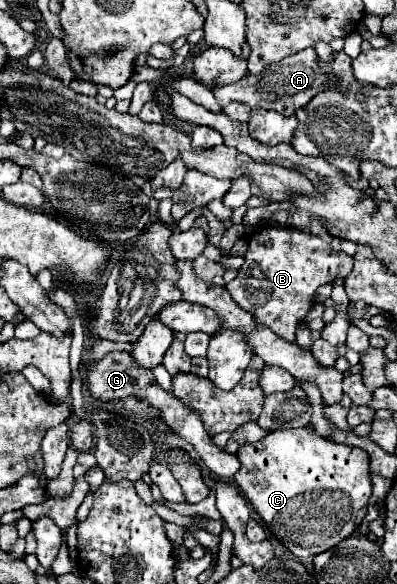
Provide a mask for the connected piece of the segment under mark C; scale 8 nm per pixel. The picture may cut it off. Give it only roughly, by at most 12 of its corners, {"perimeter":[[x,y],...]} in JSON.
{"perimeter":[[310,428],[236,452],[234,480],[300,560],[364,520],[368,456]]}

